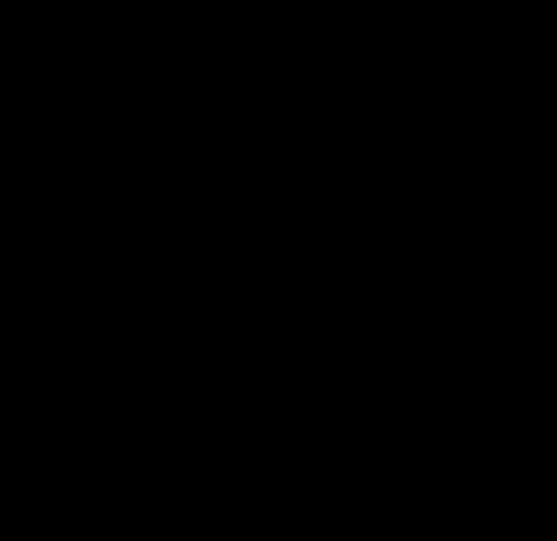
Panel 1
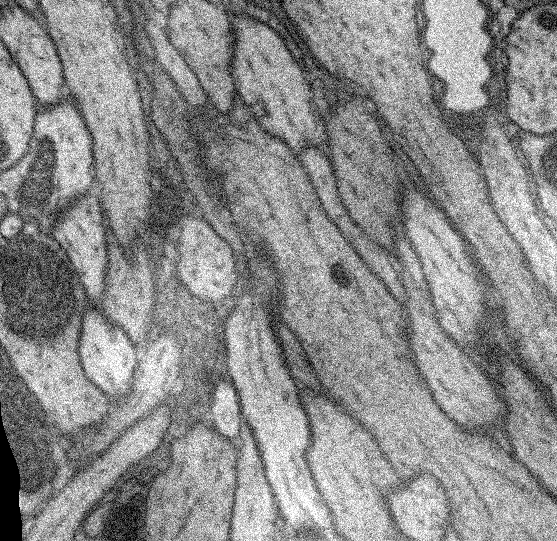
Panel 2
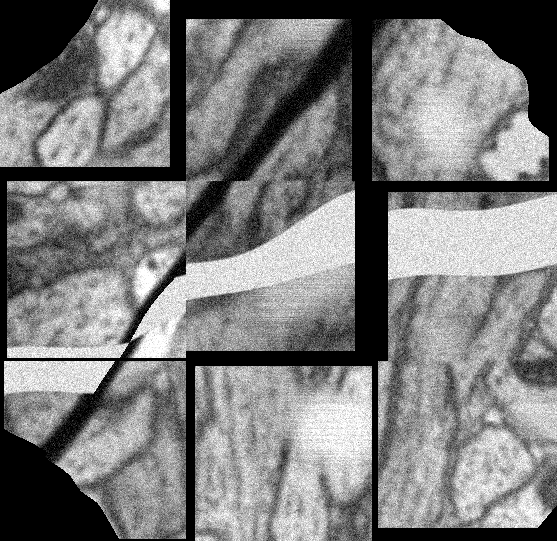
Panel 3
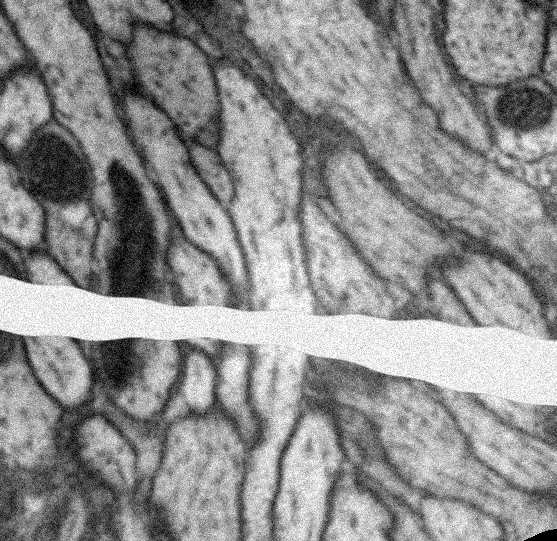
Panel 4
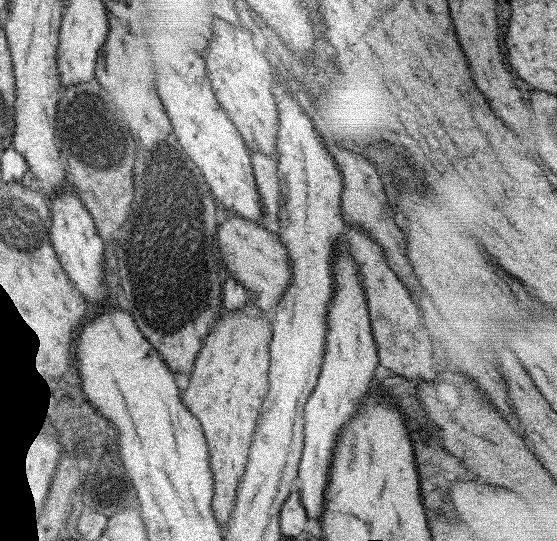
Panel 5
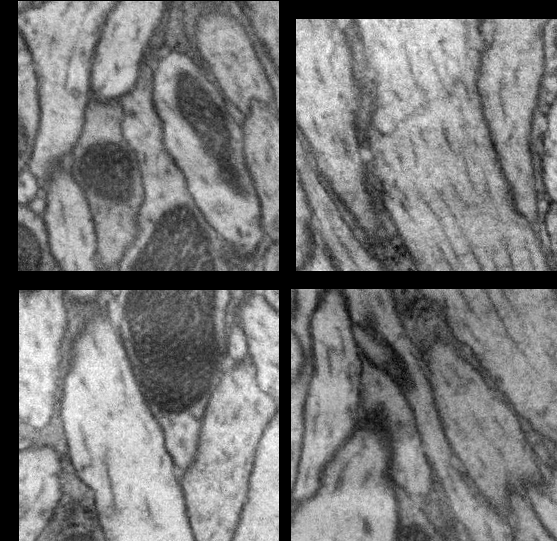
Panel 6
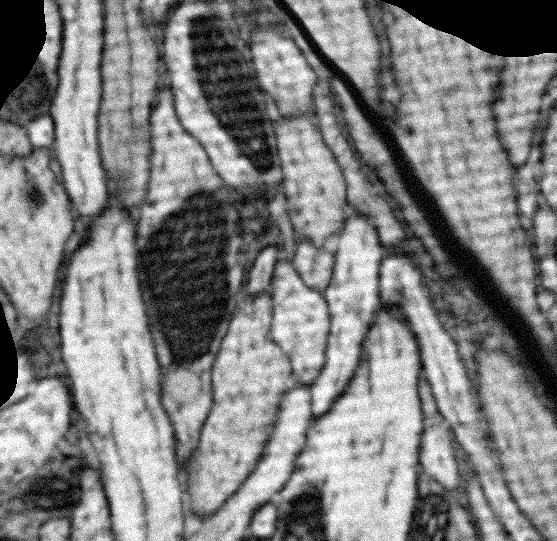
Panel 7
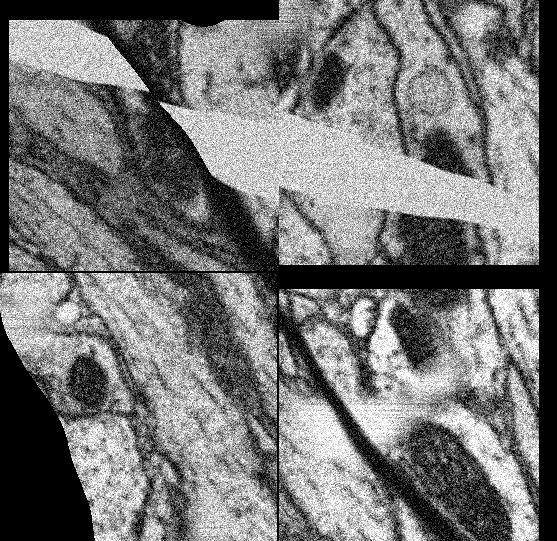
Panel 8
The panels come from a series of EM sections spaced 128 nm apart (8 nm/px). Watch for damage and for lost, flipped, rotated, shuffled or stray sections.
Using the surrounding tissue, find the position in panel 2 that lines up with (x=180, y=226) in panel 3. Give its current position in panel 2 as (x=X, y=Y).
(x=210, y=323)

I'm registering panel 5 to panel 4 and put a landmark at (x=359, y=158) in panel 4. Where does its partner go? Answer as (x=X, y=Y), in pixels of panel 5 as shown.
(x=404, y=145)

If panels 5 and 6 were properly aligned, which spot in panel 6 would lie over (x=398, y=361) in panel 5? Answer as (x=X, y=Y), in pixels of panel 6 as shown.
(x=381, y=453)

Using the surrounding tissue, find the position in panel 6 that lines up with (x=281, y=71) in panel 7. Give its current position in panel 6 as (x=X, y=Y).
(x=256, y=98)

